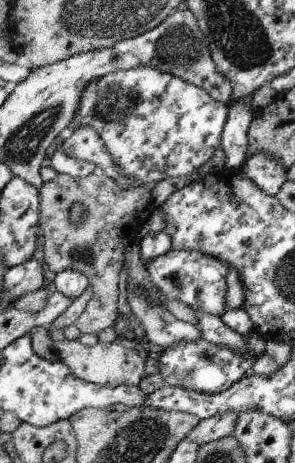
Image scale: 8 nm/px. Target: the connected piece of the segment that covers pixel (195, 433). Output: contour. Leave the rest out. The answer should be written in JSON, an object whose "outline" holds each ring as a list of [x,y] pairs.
{"outline":[[[223,413],[219,417],[200,420],[200,424],[188,434],[187,439],[197,445],[207,445],[209,442],[230,436],[236,429],[238,413]]]}

